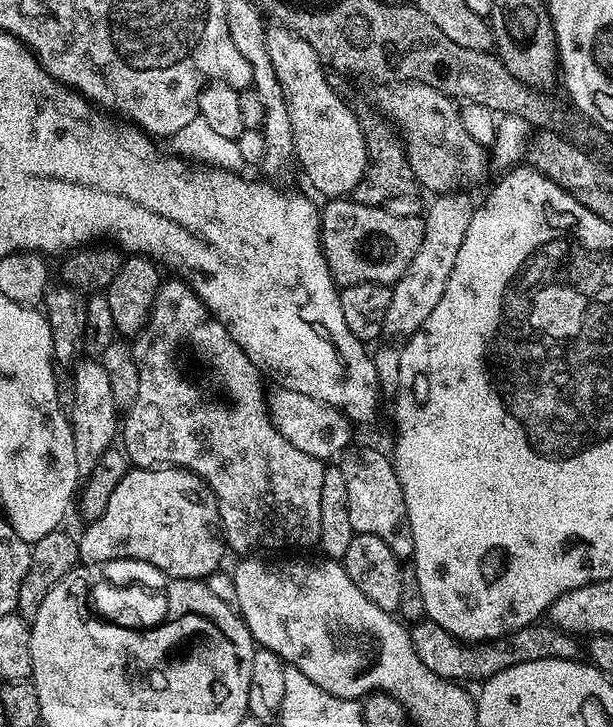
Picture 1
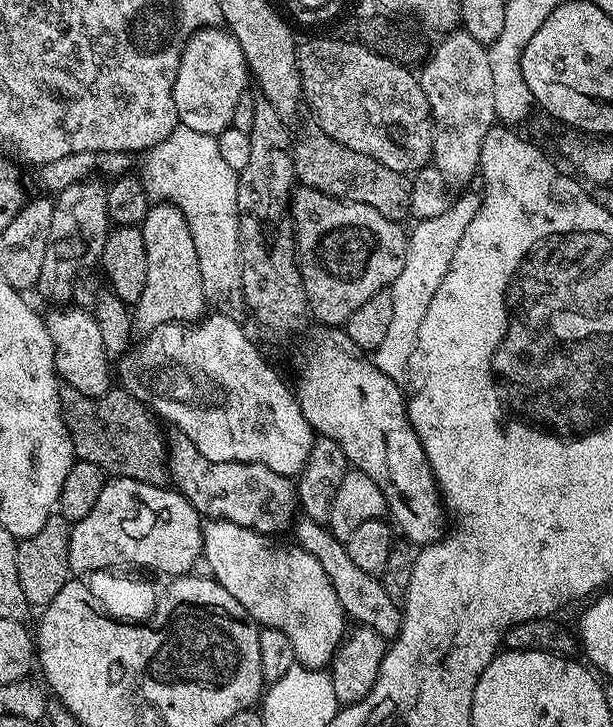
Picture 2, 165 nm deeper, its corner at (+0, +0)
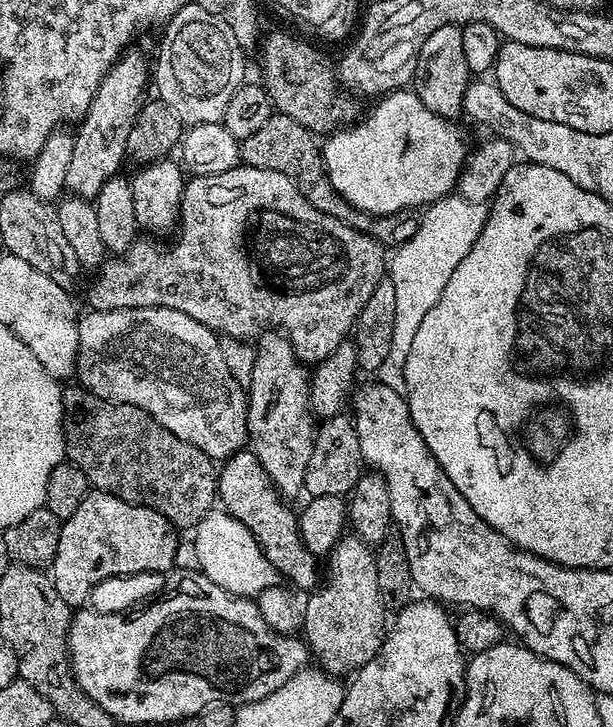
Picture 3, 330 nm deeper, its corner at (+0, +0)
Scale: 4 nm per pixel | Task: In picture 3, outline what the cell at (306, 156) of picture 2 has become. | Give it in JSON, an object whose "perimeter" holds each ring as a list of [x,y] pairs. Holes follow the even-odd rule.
{"perimeter":[[[274,114],[266,118],[266,123],[255,134],[250,134],[250,138],[240,141],[240,158],[247,167],[269,168],[286,174],[296,183],[300,193],[314,207],[322,210],[322,214],[330,214],[346,222],[346,226],[372,236],[385,246],[399,246],[414,238],[414,230],[418,230],[420,225],[420,216],[415,211],[395,212],[389,216],[371,216],[338,195],[328,180],[323,159],[318,158],[318,140],[317,144],[316,140],[317,137],[298,122],[294,122],[294,118]]]}

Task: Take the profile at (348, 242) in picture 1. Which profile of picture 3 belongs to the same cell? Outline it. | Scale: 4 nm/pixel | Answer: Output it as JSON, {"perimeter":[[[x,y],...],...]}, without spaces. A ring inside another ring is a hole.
{"perimeter":[[[237,166],[226,170],[226,174],[192,176],[185,183],[184,193],[180,198],[180,218],[175,236],[176,241],[169,248],[163,248],[162,245],[155,244],[152,241],[155,239],[152,238],[144,238],[148,240],[137,238],[125,252],[109,255],[99,265],[98,271],[95,273],[97,276],[93,278],[92,285],[88,288],[89,305],[87,307],[98,311],[112,311],[128,307],[182,310],[182,314],[190,314],[190,318],[194,318],[194,322],[202,322],[202,326],[206,326],[211,332],[215,332],[221,337],[232,337],[238,341],[245,342],[259,337],[264,329],[279,330],[292,343],[292,349],[297,358],[305,366],[315,366],[320,361],[325,360],[338,345],[345,343],[349,334],[356,327],[358,314],[362,314],[362,306],[366,306],[366,302],[370,299],[370,294],[374,294],[374,286],[378,286],[378,282],[385,279],[386,276],[385,245],[364,232],[359,232],[350,226],[346,226],[346,222],[342,222],[330,214],[322,214],[322,210],[314,207],[300,193],[296,183],[286,174],[269,168]]]}

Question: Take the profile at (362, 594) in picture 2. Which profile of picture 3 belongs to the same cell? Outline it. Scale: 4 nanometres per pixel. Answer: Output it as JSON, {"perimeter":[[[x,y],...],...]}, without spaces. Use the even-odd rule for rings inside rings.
{"perimeter":[[[250,450],[236,452],[219,465],[218,500],[223,511],[238,522],[242,522],[242,526],[246,526],[246,530],[250,530],[250,534],[254,534],[254,538],[266,554],[266,558],[276,567],[277,573],[283,579],[285,576],[289,580],[287,583],[293,589],[308,588],[307,590],[312,590],[321,583],[321,565],[320,568],[316,565],[319,564],[317,557],[313,556],[310,550],[306,550],[306,546],[302,542],[297,513],[294,508],[292,512],[291,506],[288,505],[291,503],[285,502],[274,491],[272,481],[262,470],[256,455]]]}

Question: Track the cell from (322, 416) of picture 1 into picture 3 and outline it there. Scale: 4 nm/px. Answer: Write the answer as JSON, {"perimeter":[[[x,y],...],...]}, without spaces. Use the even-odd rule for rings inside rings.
{"perimeter":[[[119,308],[112,311],[98,311],[96,309],[86,312],[77,321],[79,326],[79,354],[76,356],[76,378],[79,385],[86,390],[91,391],[100,399],[124,403],[130,406],[140,407],[148,415],[161,423],[166,430],[178,438],[184,439],[190,446],[197,447],[216,462],[223,462],[236,452],[241,451],[249,443],[248,439],[248,397],[245,389],[240,386],[238,381],[230,374],[230,369],[223,361],[222,350],[220,349],[220,340],[217,333],[211,332],[202,322],[194,322],[190,314],[182,314],[182,310],[166,310],[165,308]]]}

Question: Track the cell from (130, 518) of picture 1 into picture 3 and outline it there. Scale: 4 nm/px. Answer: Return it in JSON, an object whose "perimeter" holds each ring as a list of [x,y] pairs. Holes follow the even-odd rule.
{"perimeter":[[[89,491],[82,498],[82,506],[61,523],[58,550],[50,565],[52,585],[58,594],[62,594],[62,602],[83,605],[94,586],[106,578],[173,571],[177,543],[177,529],[155,508],[131,504],[114,494]]]}

